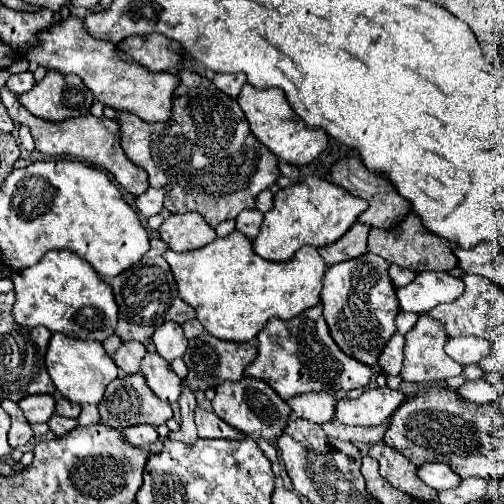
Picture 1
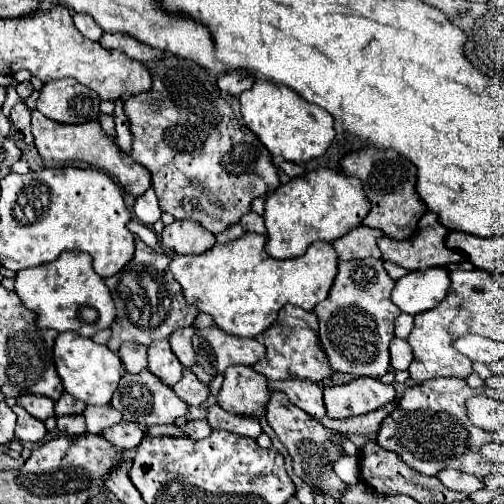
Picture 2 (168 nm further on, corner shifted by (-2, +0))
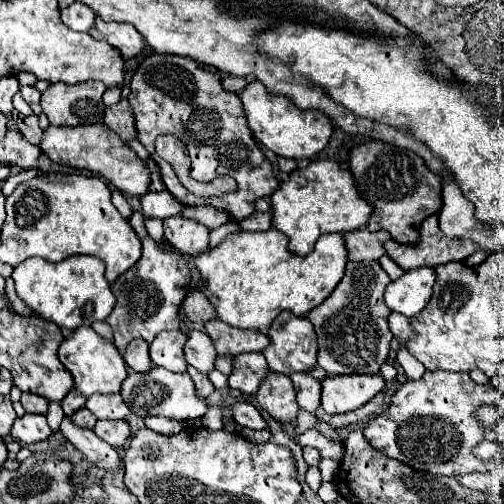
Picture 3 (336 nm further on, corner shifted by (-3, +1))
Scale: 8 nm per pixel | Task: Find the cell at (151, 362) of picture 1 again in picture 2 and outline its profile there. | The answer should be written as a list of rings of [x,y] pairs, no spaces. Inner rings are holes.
[[[159,340],[149,346],[149,370],[155,374],[163,384],[175,386],[183,376],[183,366],[179,364],[177,356],[171,352],[167,340]]]

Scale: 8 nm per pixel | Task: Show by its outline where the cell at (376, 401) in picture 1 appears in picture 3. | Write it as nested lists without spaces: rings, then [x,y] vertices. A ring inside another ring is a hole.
[[[328,375],[322,379],[322,409],[326,413],[346,413],[368,403],[384,389],[380,375]]]

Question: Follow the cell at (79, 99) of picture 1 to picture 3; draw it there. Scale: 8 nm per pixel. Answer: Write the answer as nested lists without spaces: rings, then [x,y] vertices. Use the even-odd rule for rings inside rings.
[[[86,81],[86,83],[78,83],[78,85],[68,85],[68,83],[56,83],[50,85],[44,93],[42,93],[42,111],[46,113],[46,117],[50,119],[50,125],[94,125],[100,123],[104,117],[104,109],[106,105],[102,103],[102,93],[108,87],[100,81]]]

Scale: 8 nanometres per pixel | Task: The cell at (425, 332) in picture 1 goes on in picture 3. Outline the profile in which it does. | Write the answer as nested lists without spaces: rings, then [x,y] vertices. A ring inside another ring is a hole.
[[[444,263],[434,267],[436,271],[436,281],[434,281],[434,293],[432,299],[428,301],[428,305],[424,307],[424,311],[420,311],[418,315],[410,317],[410,325],[412,325],[412,339],[408,341],[408,351],[410,355],[414,355],[426,369],[442,369],[442,371],[462,371],[468,373],[472,369],[476,369],[474,357],[466,347],[466,341],[470,337],[470,297],[476,295],[476,287],[480,287],[476,271],[472,267],[468,267],[466,263]]]

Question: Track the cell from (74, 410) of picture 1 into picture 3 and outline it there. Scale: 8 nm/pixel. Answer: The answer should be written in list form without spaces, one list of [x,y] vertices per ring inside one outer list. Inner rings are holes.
[[[72,389],[72,391],[62,399],[62,409],[64,409],[66,415],[74,415],[78,409],[84,407],[84,403],[86,403],[86,397],[84,397],[80,391]]]

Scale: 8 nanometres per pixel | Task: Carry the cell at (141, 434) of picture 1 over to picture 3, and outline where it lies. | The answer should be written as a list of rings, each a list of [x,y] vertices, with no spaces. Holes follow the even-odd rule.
[[[96,421],[94,433],[112,447],[122,447],[126,437],[130,437],[130,427],[126,421]]]

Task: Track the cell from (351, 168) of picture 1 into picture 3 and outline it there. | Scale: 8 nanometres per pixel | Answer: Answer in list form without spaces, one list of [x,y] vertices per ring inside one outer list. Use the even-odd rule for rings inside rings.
[[[370,139],[350,151],[350,171],[356,179],[360,197],[374,207],[368,221],[368,231],[384,229],[398,243],[416,243],[422,221],[438,213],[442,207],[442,177],[432,173],[424,159],[414,151]]]

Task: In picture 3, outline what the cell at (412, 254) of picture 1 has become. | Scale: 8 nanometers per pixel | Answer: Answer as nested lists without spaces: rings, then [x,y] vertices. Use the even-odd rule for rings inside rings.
[[[438,214],[426,218],[420,228],[418,245],[402,245],[398,241],[384,243],[386,255],[394,259],[404,271],[418,267],[436,267],[448,262],[464,261],[480,247],[468,239],[446,237],[439,228]]]

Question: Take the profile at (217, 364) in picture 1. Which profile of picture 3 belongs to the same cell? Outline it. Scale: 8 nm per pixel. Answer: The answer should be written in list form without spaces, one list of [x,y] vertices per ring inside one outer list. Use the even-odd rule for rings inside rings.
[[[220,319],[208,321],[206,333],[212,337],[218,355],[230,355],[230,357],[236,357],[238,353],[244,351],[262,351],[270,343],[270,337],[262,331],[236,329]]]

